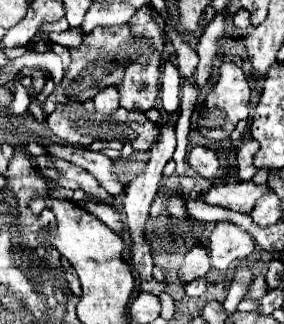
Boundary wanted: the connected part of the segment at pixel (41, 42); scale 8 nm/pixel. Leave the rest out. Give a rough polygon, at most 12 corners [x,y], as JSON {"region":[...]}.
{"region":[[42,35],[32,37],[28,45],[34,53],[52,49],[52,41]]}

